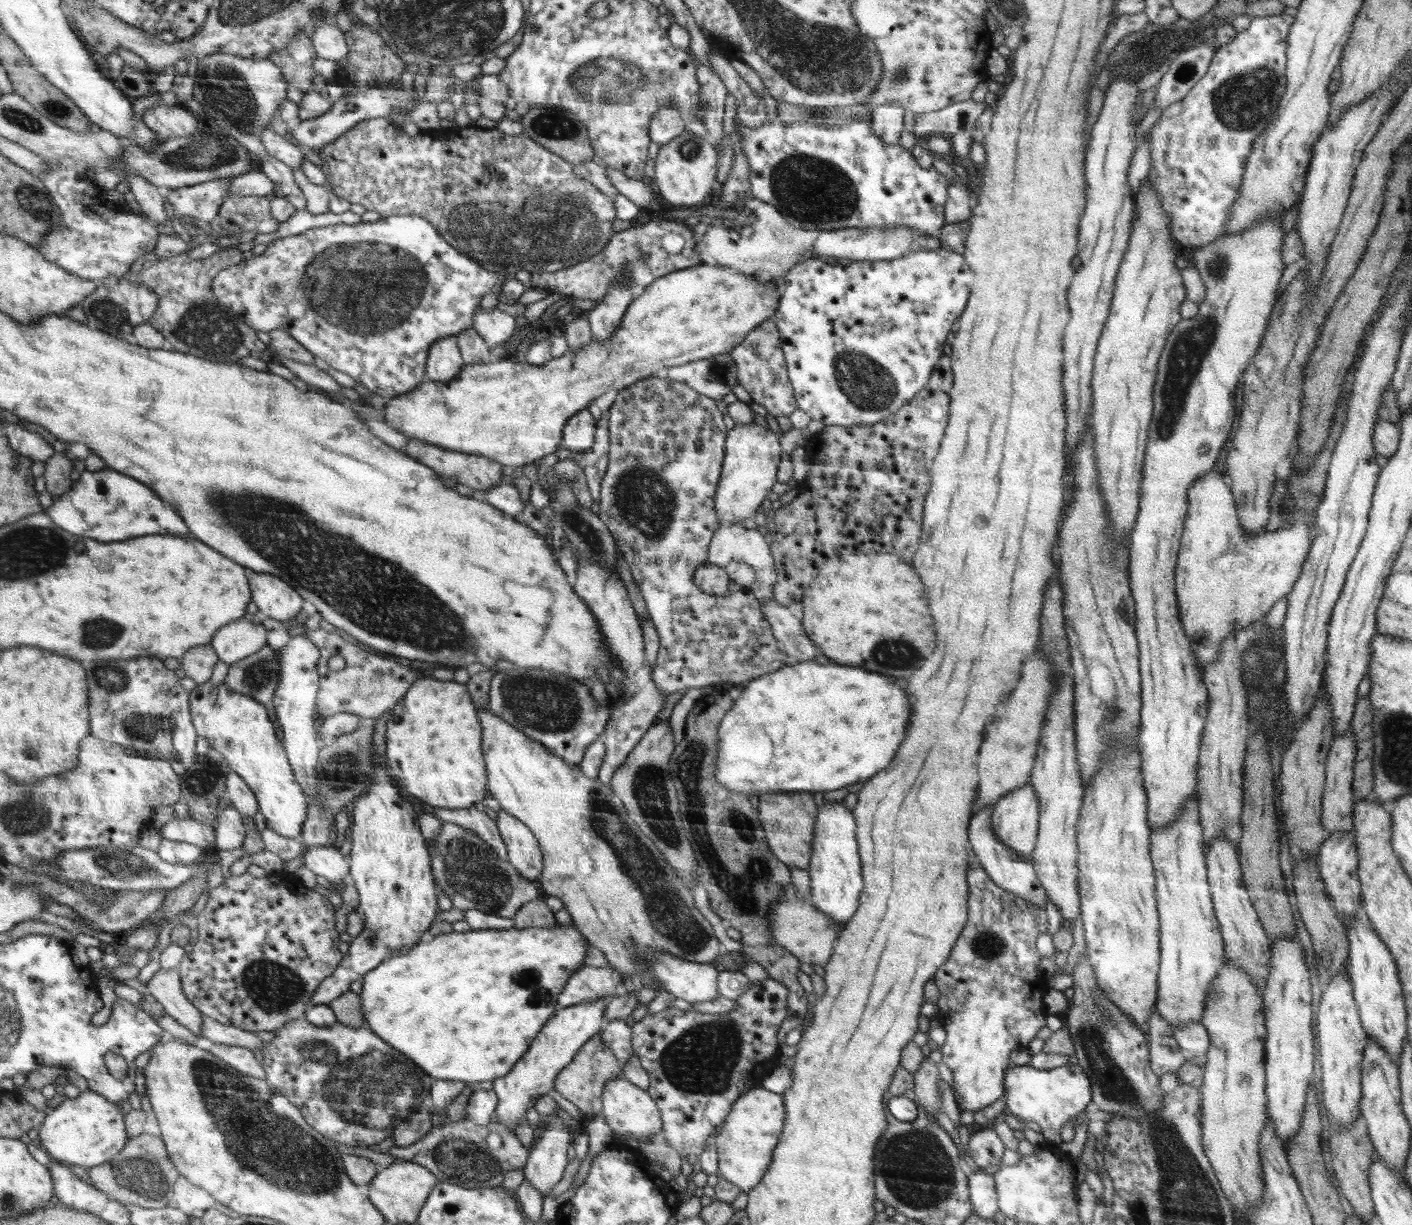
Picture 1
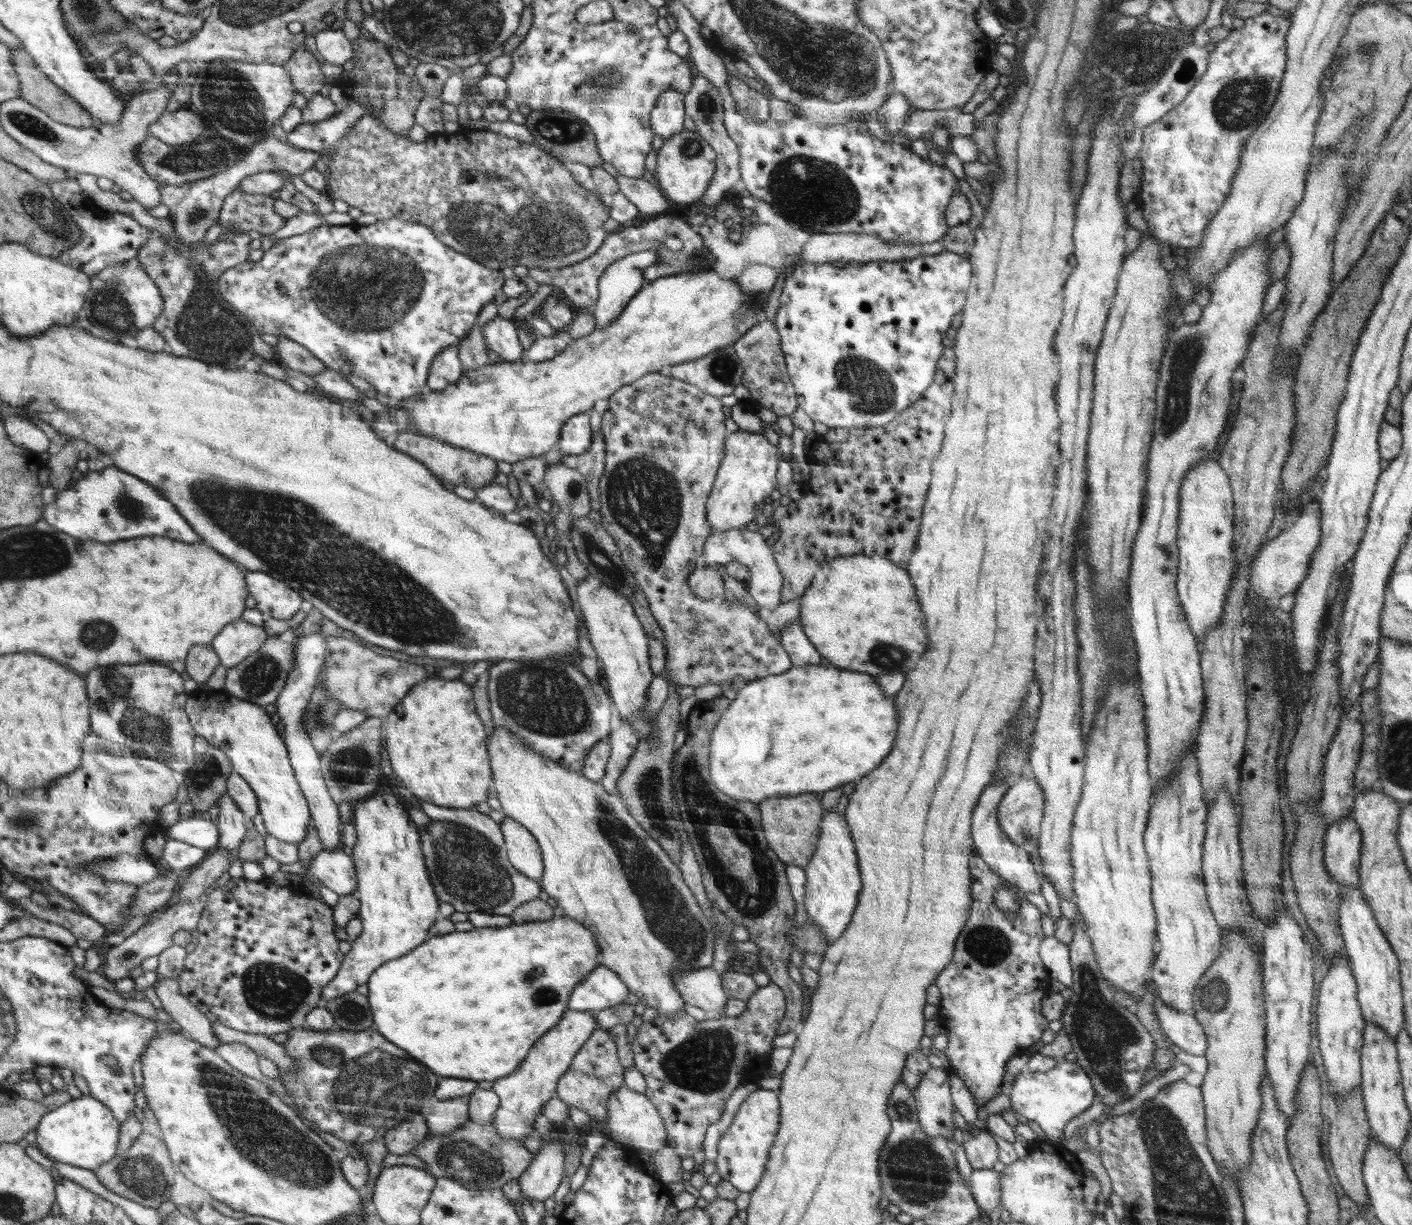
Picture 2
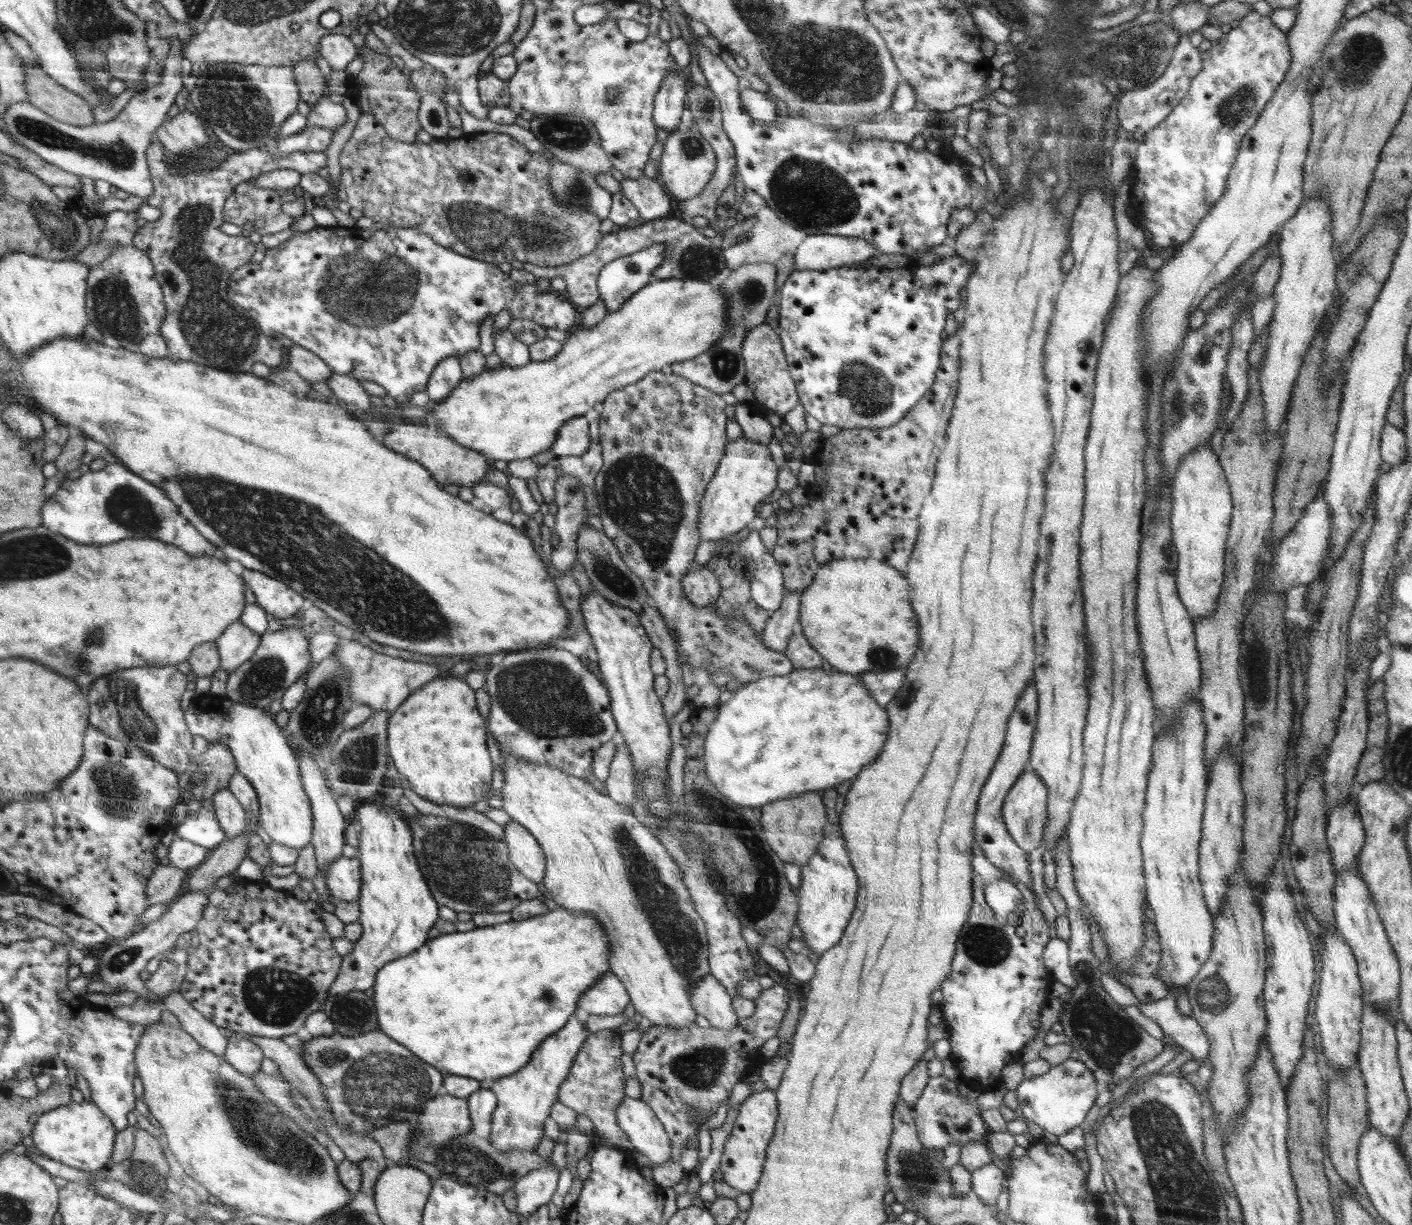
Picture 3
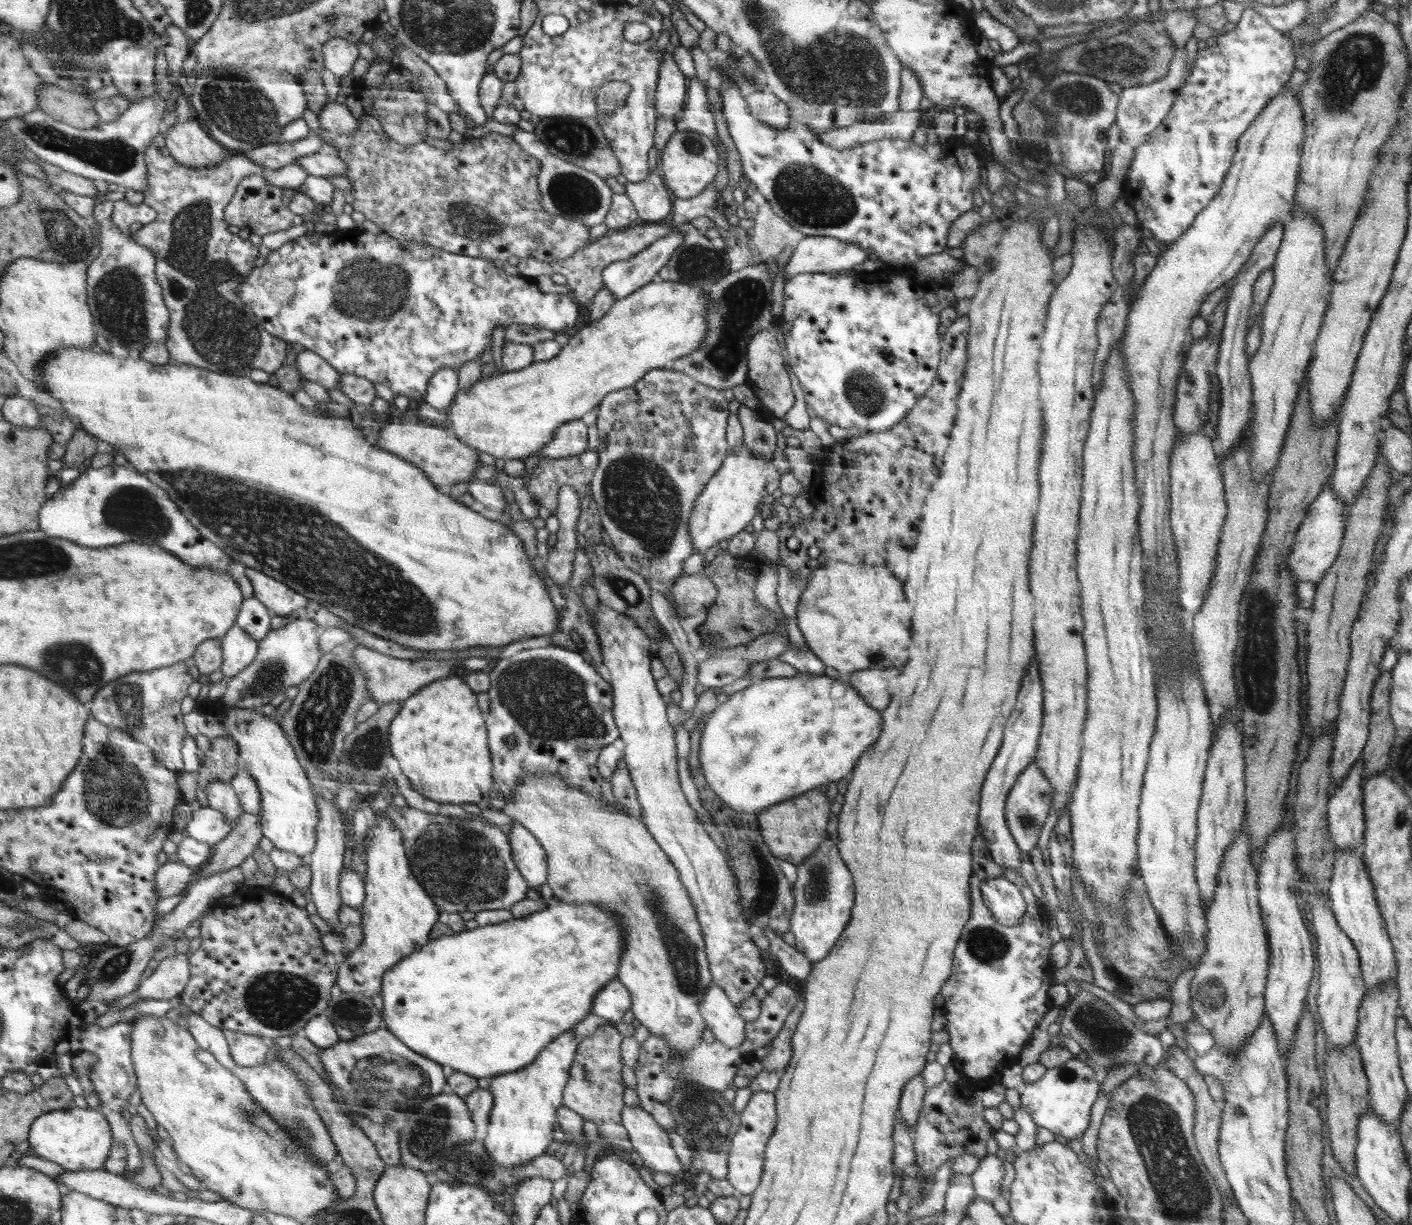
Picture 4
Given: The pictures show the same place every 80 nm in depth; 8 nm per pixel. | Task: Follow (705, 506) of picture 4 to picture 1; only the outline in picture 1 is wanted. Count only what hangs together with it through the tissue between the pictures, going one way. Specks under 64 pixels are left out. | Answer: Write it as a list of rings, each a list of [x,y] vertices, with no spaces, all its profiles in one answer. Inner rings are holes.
[[[757,423],[735,424],[727,436],[726,458],[723,460],[722,478],[719,479],[715,507],[721,524],[734,524],[738,520],[754,518],[760,502],[776,484],[776,468],[780,462],[778,436]]]

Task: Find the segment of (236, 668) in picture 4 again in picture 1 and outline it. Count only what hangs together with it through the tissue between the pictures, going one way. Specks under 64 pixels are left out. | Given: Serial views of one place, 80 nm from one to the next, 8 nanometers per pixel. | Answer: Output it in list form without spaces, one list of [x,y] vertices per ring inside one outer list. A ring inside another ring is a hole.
[[[246,619],[235,620],[234,623],[228,623],[226,627],[217,631],[210,644],[218,654],[219,661],[230,666],[242,662],[247,656],[254,655],[267,646],[267,631],[261,623],[254,624]]]

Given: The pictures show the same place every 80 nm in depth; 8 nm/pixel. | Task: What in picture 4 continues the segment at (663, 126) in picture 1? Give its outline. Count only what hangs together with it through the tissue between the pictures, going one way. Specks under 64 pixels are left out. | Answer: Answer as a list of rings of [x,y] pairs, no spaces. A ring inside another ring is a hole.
[[[671,47],[663,51],[665,60],[661,64],[658,90],[656,91],[656,112],[660,118],[674,119],[684,110],[687,100],[685,74],[673,59]]]

